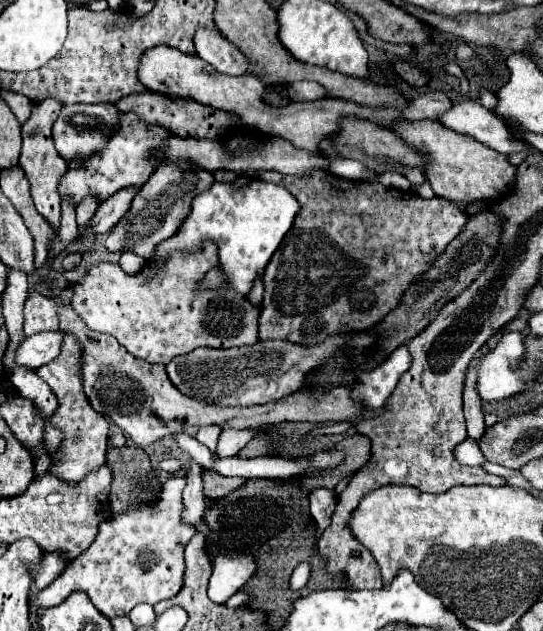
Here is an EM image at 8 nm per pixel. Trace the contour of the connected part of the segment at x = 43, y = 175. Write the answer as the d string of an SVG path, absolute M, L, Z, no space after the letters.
M54 99L34 105L34 113L22 125L22 155L20 155L20 167L24 169L24 173L26 173L28 181L30 181L30 193L34 197L36 209L56 229L58 229L58 217L60 217L58 183L68 171L68 163L60 157L60 153L56 151L54 141L52 141L52 121L56 121L58 113L60 113L60 105Z

